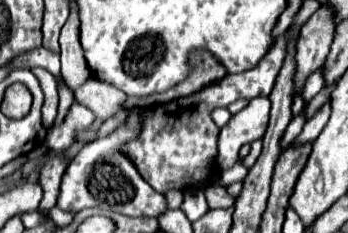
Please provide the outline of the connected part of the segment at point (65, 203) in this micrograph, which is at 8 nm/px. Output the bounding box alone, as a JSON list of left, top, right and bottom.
[57,107,167,217]

